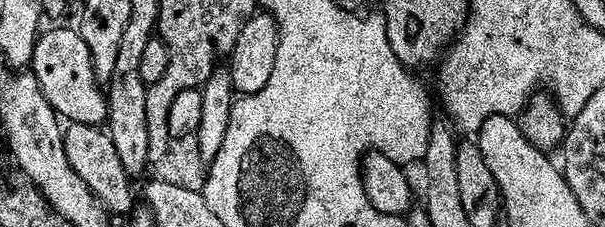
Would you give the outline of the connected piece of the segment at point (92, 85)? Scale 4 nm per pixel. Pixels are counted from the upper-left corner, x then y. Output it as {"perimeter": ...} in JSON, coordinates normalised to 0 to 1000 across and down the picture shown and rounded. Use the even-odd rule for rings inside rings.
{"perimeter":[[[129,128],[66,145],[58,194],[55,322],[99,524],[117,546],[132,537],[142,555],[162,559],[177,537],[177,436],[172,401],[164,401],[167,366],[157,339],[150,233]]]}

